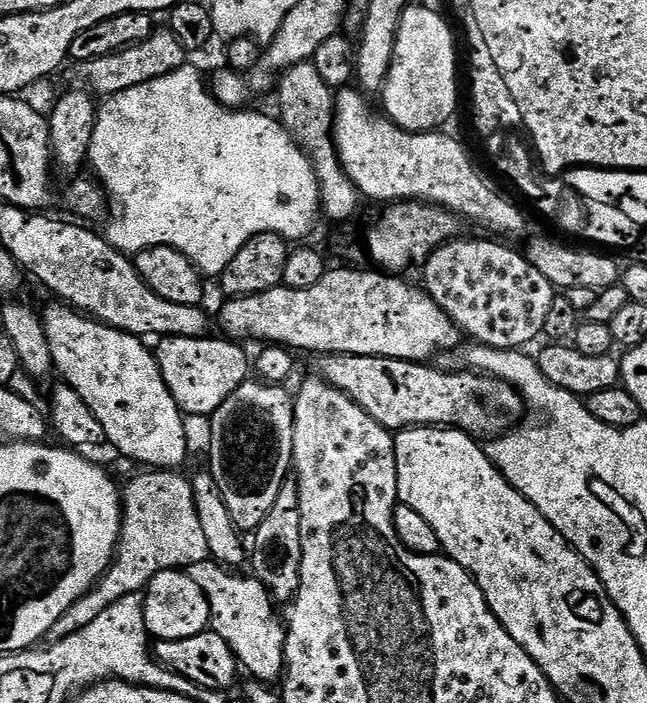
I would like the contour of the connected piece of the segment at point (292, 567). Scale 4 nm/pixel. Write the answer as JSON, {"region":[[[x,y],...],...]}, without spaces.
{"region":[[[289,474],[282,482],[282,490],[278,490],[278,498],[274,498],[274,506],[270,506],[270,514],[259,524],[254,533],[256,545],[250,548],[251,571],[257,580],[264,583],[273,601],[295,601],[296,591],[300,588],[300,567],[302,566],[302,510],[300,509],[300,486],[295,474]]]}

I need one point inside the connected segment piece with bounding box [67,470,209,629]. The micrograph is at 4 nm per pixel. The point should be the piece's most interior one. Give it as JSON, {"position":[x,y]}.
{"position":[159,531]}

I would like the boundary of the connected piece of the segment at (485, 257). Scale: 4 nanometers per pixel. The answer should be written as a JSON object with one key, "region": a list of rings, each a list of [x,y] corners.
{"region":[[[453,238],[443,244],[434,254],[430,254],[422,265],[424,281],[422,287],[428,296],[438,302],[440,309],[459,325],[468,337],[473,336],[477,345],[485,348],[506,348],[524,350],[528,343],[543,333],[546,326],[546,313],[550,311],[550,302],[558,294],[552,283],[529,262],[523,251],[515,252],[504,244],[495,244],[492,240],[460,240]]]}

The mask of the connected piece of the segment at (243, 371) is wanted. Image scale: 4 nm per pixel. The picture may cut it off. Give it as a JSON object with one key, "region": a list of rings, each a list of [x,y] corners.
{"region":[[[166,336],[159,341],[160,349],[157,347],[154,352],[174,402],[189,417],[211,417],[218,406],[222,406],[222,402],[226,402],[226,398],[230,398],[230,394],[234,394],[234,390],[238,390],[238,386],[242,386],[250,376],[250,356],[248,360],[239,343],[228,338],[212,339],[208,336]]]}

